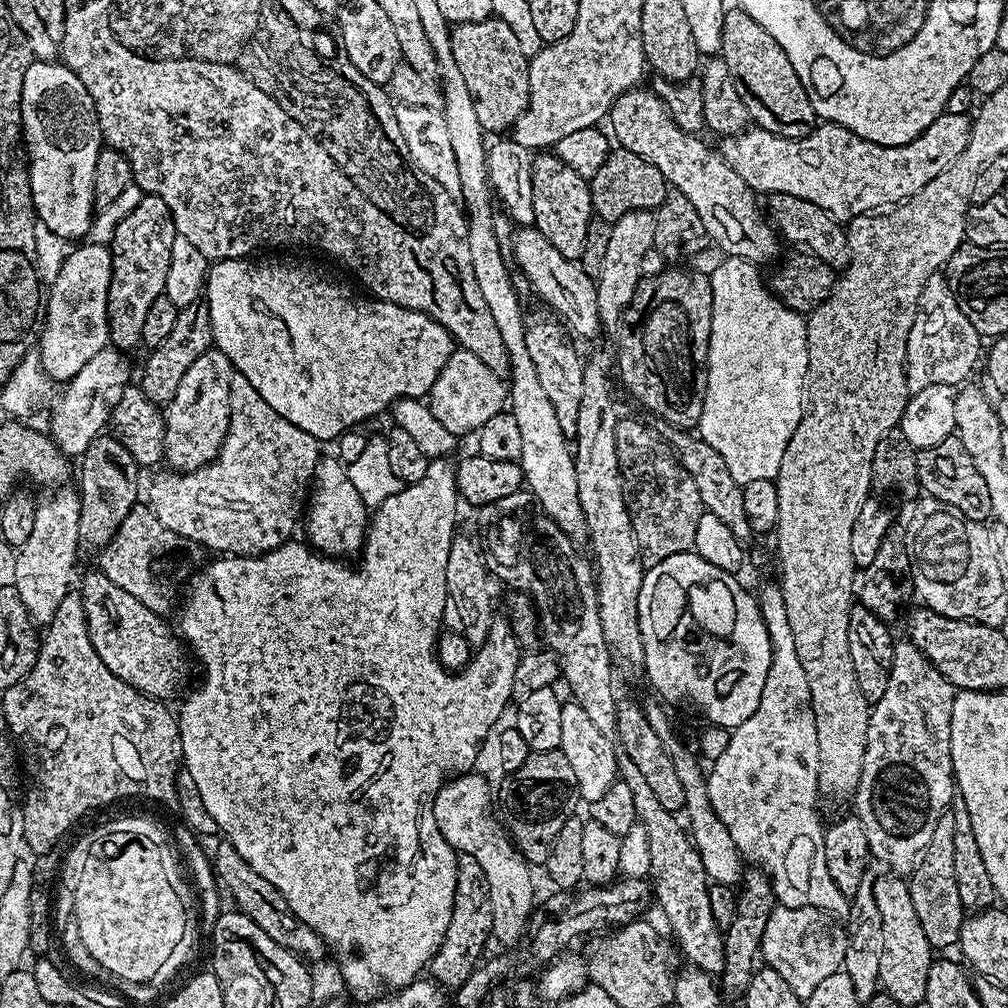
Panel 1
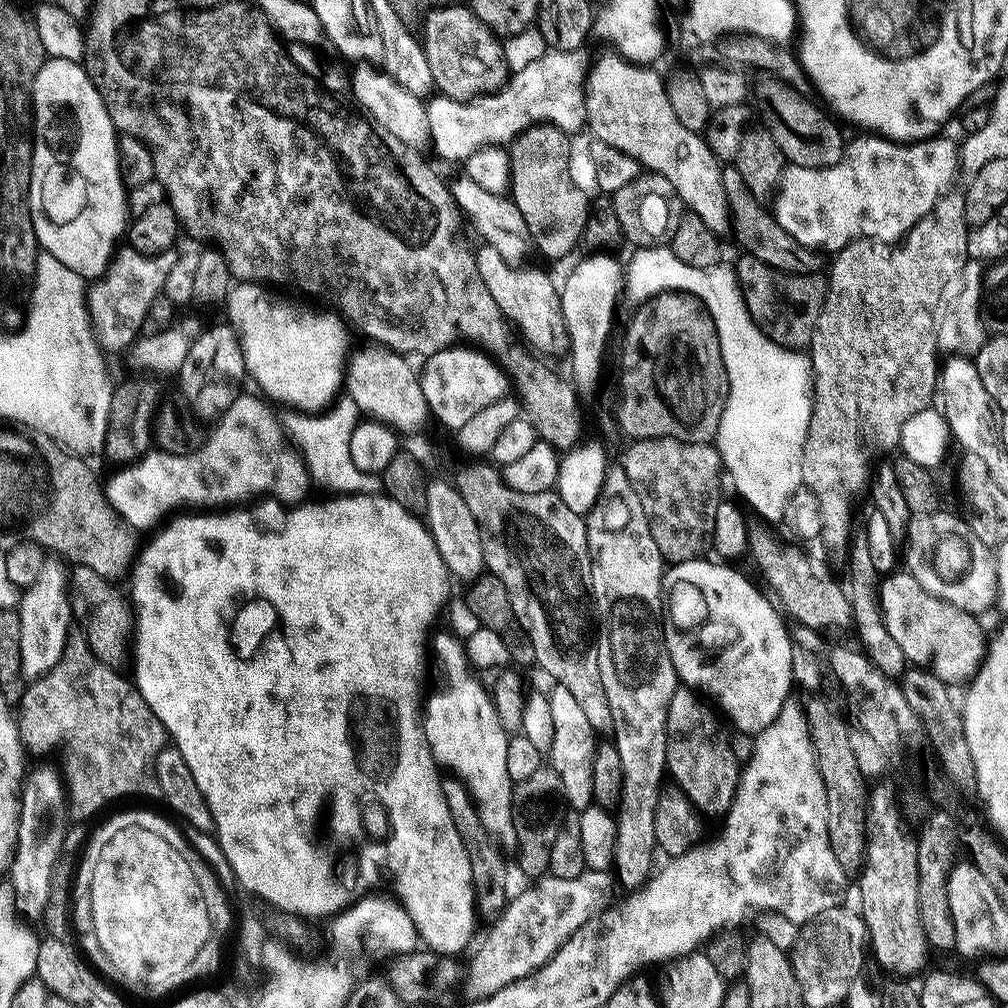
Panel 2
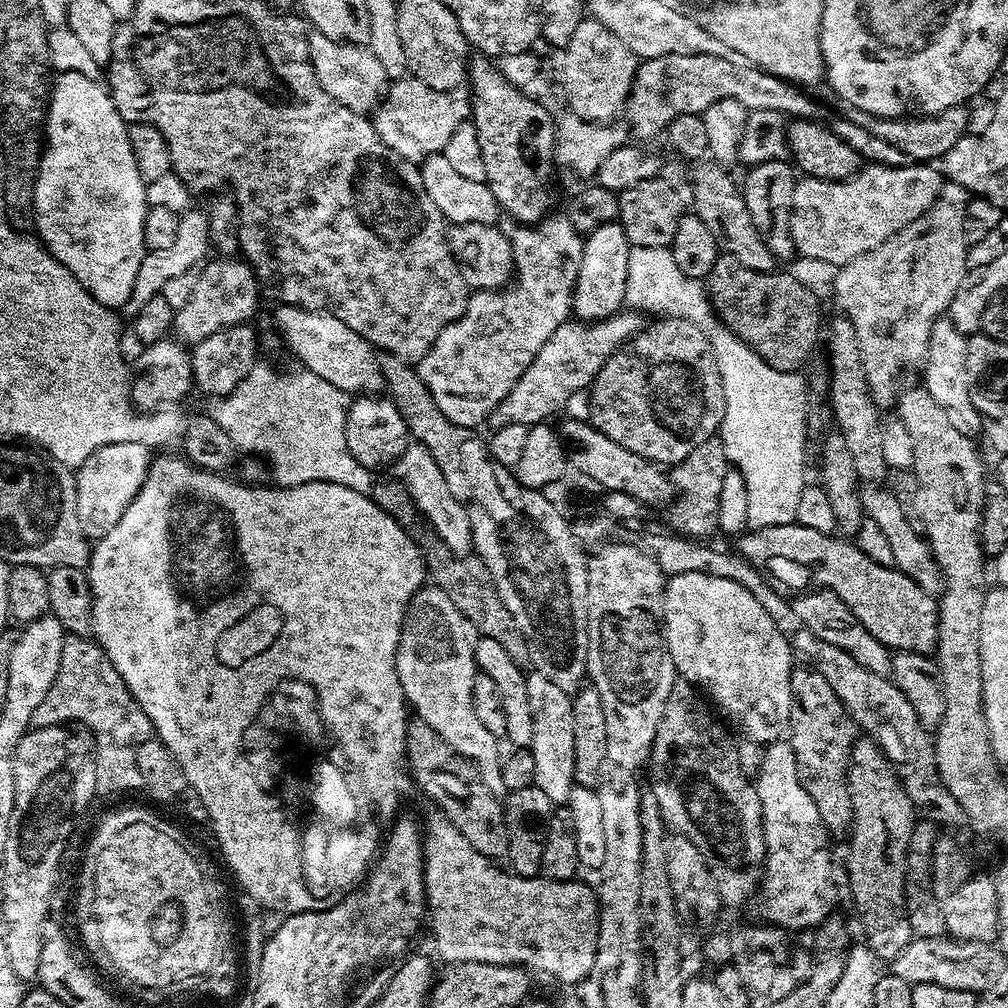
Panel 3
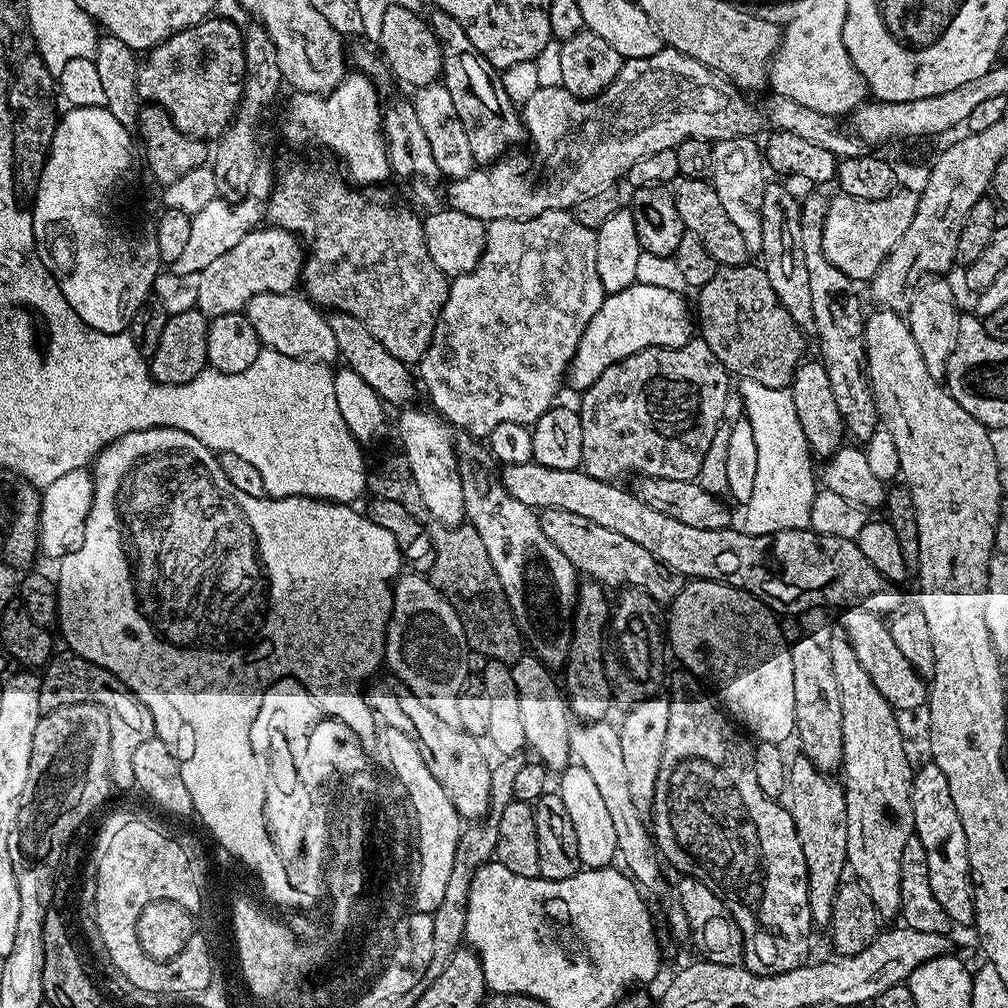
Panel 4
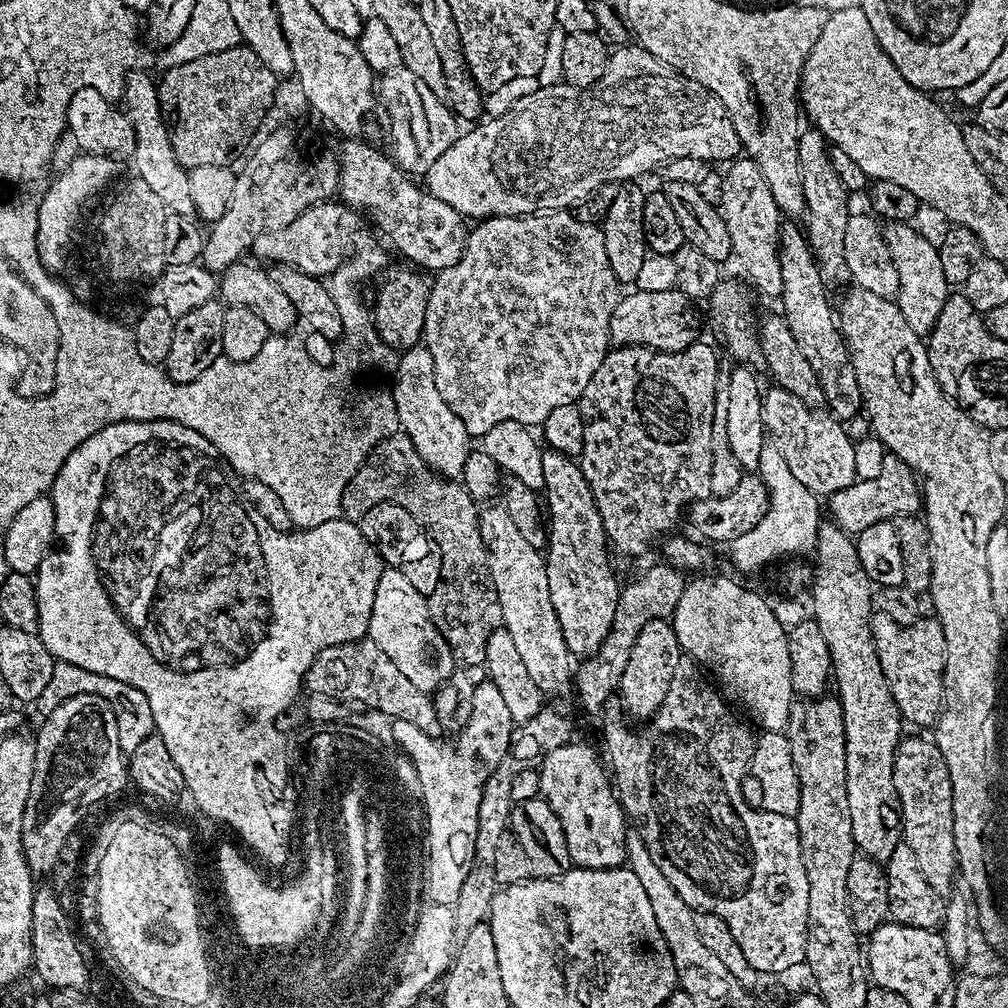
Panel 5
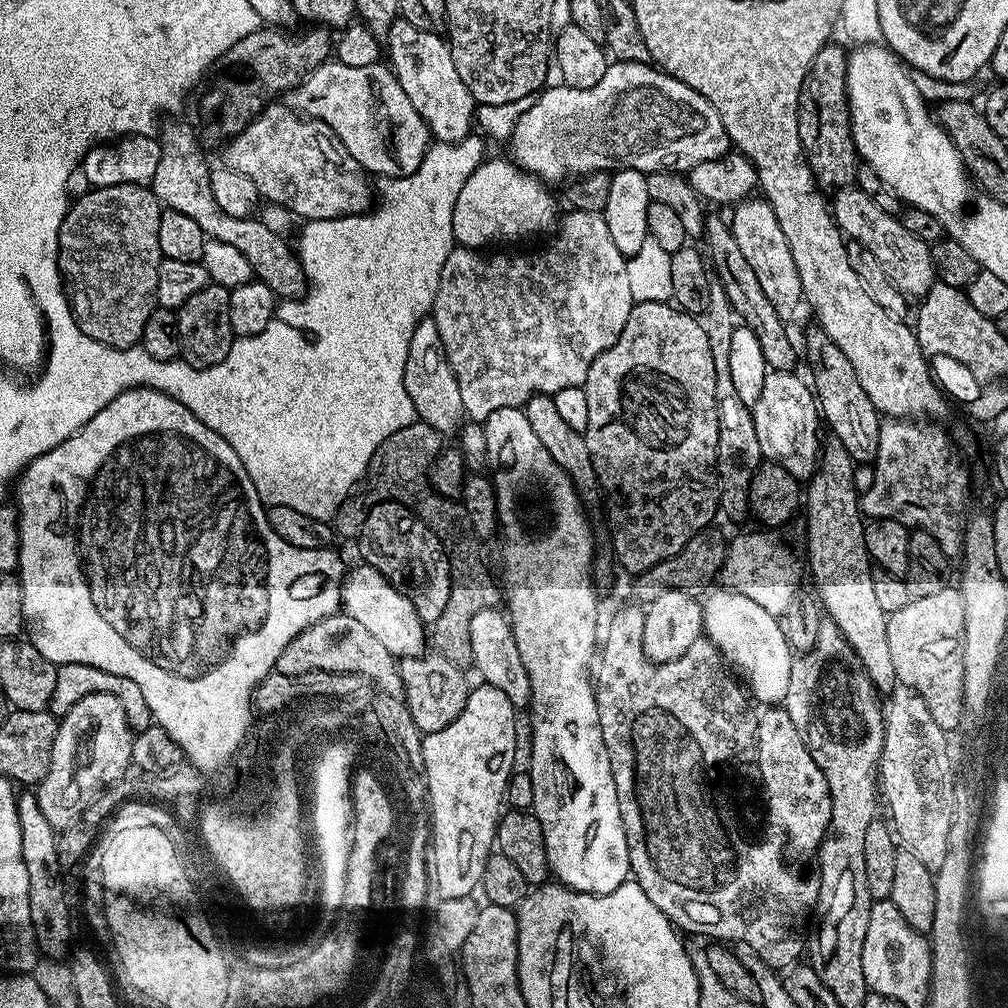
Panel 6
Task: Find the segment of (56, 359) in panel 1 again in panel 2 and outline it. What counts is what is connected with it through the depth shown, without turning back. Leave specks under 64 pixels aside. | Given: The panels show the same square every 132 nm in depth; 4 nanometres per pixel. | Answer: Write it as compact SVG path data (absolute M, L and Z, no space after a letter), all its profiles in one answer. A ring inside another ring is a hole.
M130 246L122 248L111 257L104 274L91 281L86 292L88 319L95 339L101 349L109 353L133 347L134 341L141 335L146 310L150 310L150 302L162 295L166 274L170 274L176 261L176 252L172 250L160 252L157 256L143 256Z

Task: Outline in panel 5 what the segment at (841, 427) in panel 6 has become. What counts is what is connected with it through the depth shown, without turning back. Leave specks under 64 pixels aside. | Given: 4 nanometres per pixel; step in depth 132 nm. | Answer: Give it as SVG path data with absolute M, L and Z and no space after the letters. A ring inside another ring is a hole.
M781 223L779 245L782 290L778 303L784 307L784 321L790 326L790 334L794 334L794 339L798 341L802 355L810 361L814 374L818 374L827 411L837 420L848 422L851 416L861 415L862 401L850 350L840 333L840 321L834 311L834 304L828 301L830 289L820 277L816 259L812 256L812 249L808 247L808 237L799 223Z

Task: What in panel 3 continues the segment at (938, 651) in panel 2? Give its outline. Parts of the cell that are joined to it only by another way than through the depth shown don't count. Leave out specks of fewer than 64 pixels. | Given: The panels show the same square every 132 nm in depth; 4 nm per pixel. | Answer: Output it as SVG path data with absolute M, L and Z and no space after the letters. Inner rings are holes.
M793 522L745 531L739 537L738 543L741 556L771 577L777 585L800 588L796 590L804 590L812 585L820 590L837 592L842 602L846 602L848 609L858 618L858 622L862 622L862 626L866 626L866 630L870 630L870 634L874 634L874 638L878 638L878 642L885 644L889 650L928 654L935 649L938 639L938 604L933 593L922 590L922 586L918 586L908 575L895 567L887 568L866 558L866 554L862 554L862 550L851 539L810 530L810 526Z

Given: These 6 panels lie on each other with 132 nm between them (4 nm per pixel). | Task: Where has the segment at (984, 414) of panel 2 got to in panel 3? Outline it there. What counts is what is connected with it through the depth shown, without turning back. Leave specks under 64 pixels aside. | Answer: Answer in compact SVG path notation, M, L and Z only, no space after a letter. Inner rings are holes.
M941 318L934 322L930 334L928 358L922 365L924 380L922 387L928 391L930 398L938 402L938 406L950 418L952 425L965 434L976 434L982 423L980 412L970 398L970 382L966 378L966 354L968 340L952 324L951 320Z

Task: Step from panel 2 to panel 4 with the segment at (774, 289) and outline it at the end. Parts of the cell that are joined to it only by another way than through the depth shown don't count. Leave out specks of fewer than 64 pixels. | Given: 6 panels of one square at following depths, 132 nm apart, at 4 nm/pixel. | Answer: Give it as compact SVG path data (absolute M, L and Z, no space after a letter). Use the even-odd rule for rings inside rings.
M749 262L736 267L719 265L714 277L697 291L698 298L696 304L694 300L694 312L698 334L731 375L759 382L762 386L769 386L770 389L787 389L791 385L798 364L805 357L806 334L778 301L763 267L754 264Z

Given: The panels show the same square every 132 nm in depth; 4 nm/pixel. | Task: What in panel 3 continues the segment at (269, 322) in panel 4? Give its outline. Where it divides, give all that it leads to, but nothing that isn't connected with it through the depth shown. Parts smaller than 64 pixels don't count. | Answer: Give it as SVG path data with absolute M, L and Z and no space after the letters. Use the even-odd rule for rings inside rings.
M280 304L277 309L276 324L307 371L329 382L342 394L376 394L385 387L384 373L375 349L344 322L325 312L308 312L289 304Z

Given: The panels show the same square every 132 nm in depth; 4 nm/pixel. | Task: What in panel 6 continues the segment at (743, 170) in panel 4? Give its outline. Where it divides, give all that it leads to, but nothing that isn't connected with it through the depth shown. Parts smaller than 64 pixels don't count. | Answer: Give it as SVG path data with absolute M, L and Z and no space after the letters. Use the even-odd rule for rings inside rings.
M761 197L746 198L735 207L731 229L741 253L745 255L746 262L753 267L759 286L769 299L771 306L785 322L792 321L804 300L801 279L798 277L793 254L790 253L790 248L786 244L785 234L782 233L782 228L774 217L773 208Z

